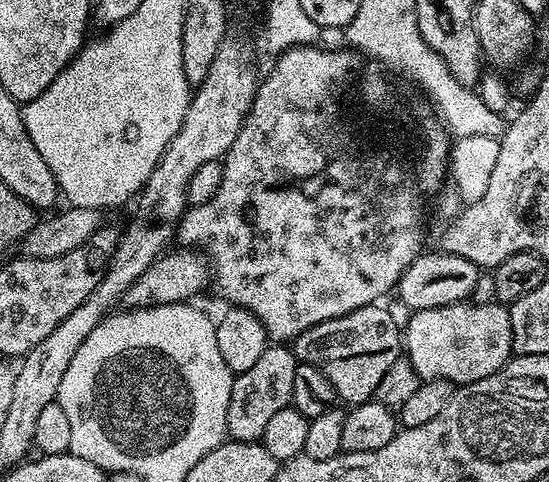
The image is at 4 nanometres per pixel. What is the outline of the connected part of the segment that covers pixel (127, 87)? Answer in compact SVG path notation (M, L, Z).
M76 55L39 97L24 104L23 114L27 133L47 161L64 202L71 207L106 209L129 198L130 202L145 186L175 133L179 133L190 98L187 77L165 75L165 67L105 67L105 59L81 63Z

